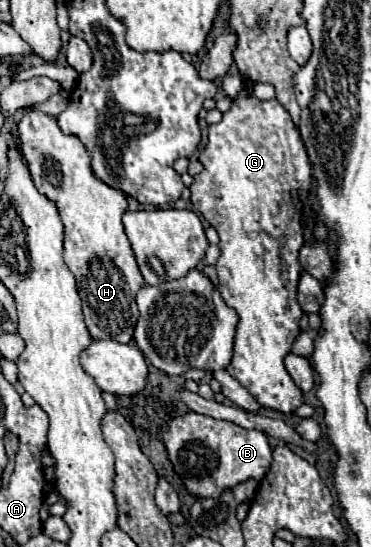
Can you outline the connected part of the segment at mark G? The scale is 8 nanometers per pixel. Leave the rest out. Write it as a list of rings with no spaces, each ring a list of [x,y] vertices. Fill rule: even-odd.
[[[244,77],[240,93],[232,99],[230,109],[222,113],[222,121],[210,125],[208,143],[200,155],[204,171],[196,175],[194,183],[190,185],[190,201],[196,211],[212,227],[216,227],[220,235],[218,247],[222,255],[216,263],[220,281],[218,291],[222,299],[240,315],[234,337],[234,357],[228,365],[228,373],[238,379],[262,407],[292,413],[302,405],[302,391],[288,375],[284,367],[284,357],[290,353],[292,341],[300,333],[298,321],[302,317],[302,309],[296,301],[296,287],[302,273],[302,267],[298,263],[298,251],[304,245],[304,233],[300,213],[298,207],[292,203],[290,191],[296,189],[306,195],[310,189],[312,169],[292,117],[286,113],[278,99],[258,101],[252,95],[252,87],[254,81]]]

